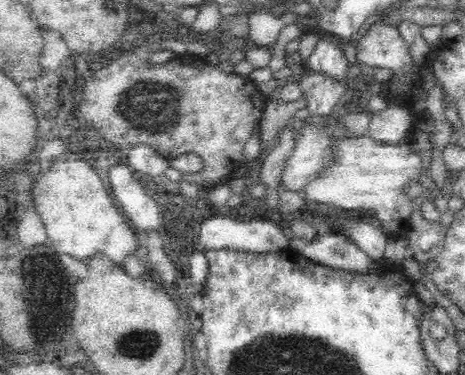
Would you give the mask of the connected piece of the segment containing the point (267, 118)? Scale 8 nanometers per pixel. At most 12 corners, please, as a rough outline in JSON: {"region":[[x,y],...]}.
{"region":[[305,96],[295,102],[266,99],[261,115],[261,144],[257,163],[271,141],[294,121],[305,106]]}

